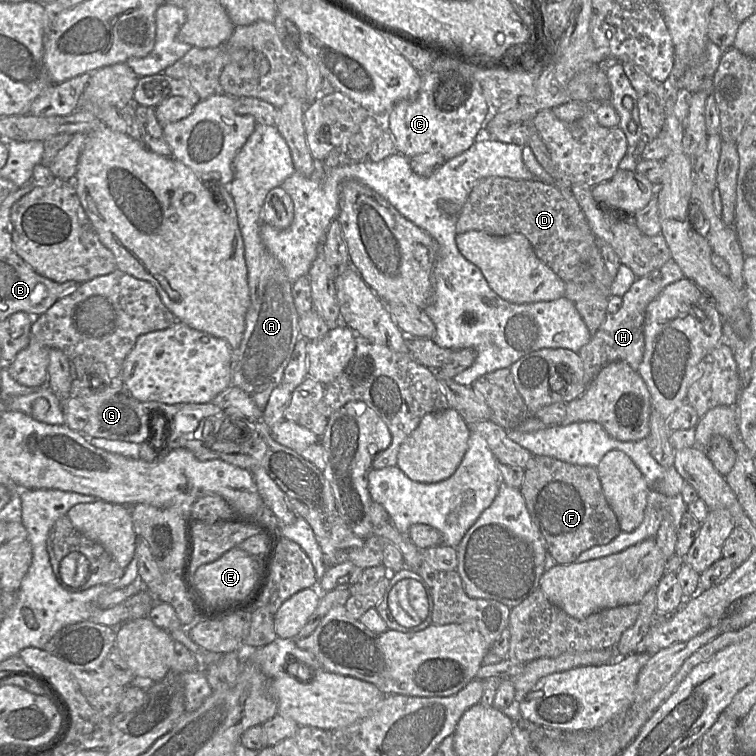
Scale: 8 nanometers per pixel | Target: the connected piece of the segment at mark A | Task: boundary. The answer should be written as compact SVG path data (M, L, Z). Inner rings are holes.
M257 123L246 144L237 153L233 161L234 177L228 185L237 212L238 225L242 234L245 261L248 272L248 287L250 305L245 318L245 331L240 346L233 350L232 384L245 391L255 402L257 407L264 411L272 391L283 383L284 370L287 367L294 347L301 335L299 319L292 296L293 283L288 278L282 264L267 250L263 244L260 229L262 222L262 208L267 194L281 184L295 172L290 149L275 126Z

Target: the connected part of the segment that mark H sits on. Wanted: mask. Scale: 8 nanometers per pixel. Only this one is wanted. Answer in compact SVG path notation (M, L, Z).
M670 259L659 269L635 280L630 289L622 296L621 308L614 314L608 313L590 341L578 351L583 362L586 383L590 384L602 368L615 361L624 361L632 369L638 371L645 349L644 321L646 308L667 285L683 277L678 264Z

